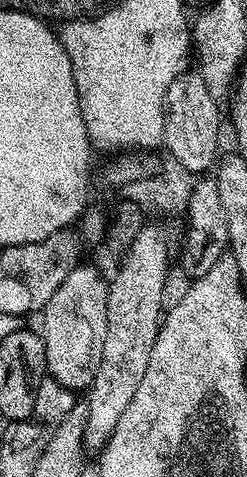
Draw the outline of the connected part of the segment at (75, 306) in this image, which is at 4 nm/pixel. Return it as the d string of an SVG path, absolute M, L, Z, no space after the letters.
M84 263L76 267L69 279L61 282L57 302L51 302L42 313L41 335L47 347L47 371L50 379L61 382L61 386L72 390L90 389L93 378L97 378L97 366L101 366L101 350L105 347L105 322L107 321L108 277L95 264Z

